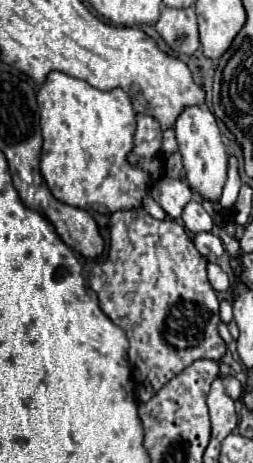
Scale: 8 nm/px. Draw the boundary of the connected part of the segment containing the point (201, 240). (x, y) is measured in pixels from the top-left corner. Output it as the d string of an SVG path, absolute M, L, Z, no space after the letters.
M198 233L194 237L194 245L208 259L218 259L224 255L224 245L214 233Z

